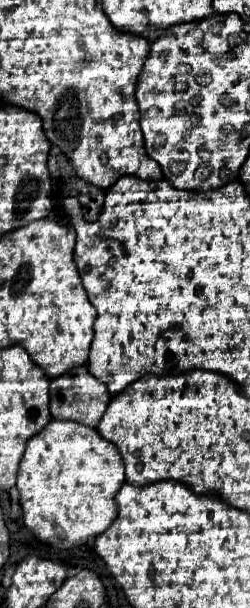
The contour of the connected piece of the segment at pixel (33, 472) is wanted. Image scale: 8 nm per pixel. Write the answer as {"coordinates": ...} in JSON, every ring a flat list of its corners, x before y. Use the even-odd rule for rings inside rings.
{"coordinates":[[51,420,37,436,27,442,25,456,19,464,17,490,21,494,23,522,39,542,55,546,59,550,79,548,91,538,103,534,117,518,115,494,125,482,125,466,119,456,119,450,113,444,107,444,97,434,97,430,87,428,83,424,75,424,71,420]]}

